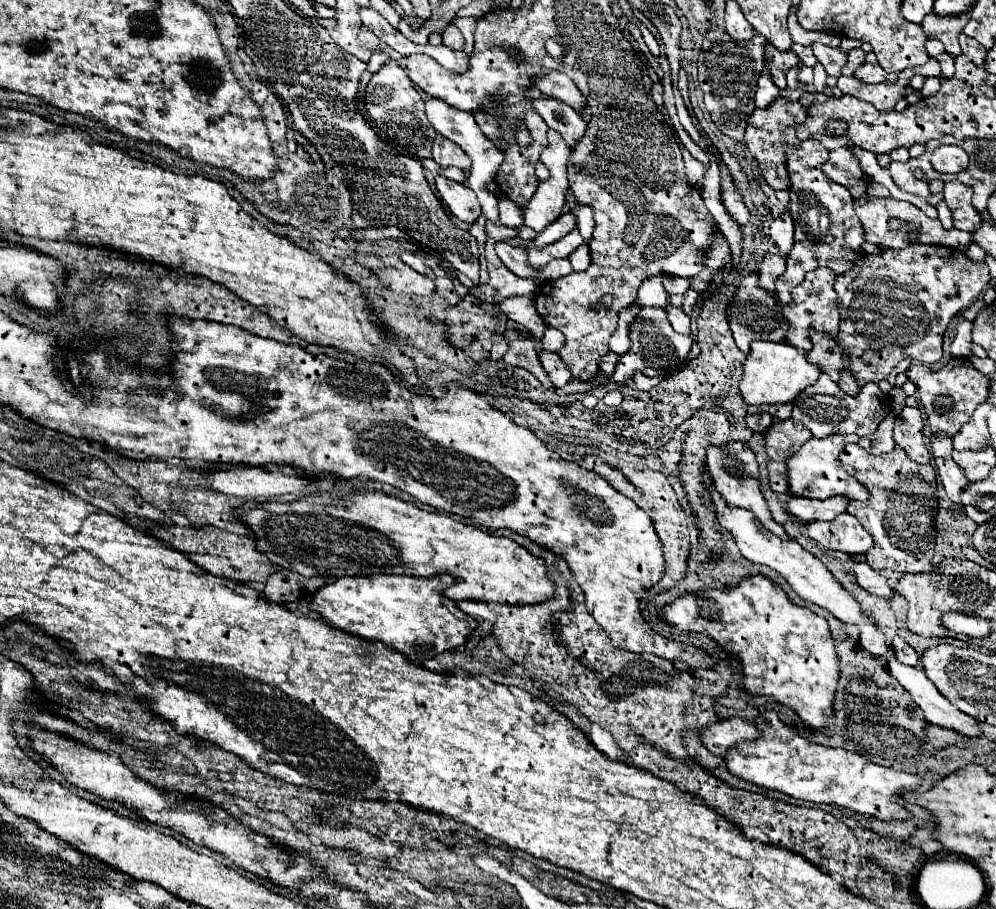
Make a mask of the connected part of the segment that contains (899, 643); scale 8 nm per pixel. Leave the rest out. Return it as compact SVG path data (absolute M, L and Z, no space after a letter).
M900 635L894 637L894 649L896 649L896 657L900 657L900 661L904 661L906 665L920 665L918 653Z

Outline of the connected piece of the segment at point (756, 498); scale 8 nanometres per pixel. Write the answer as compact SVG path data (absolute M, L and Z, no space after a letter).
M732 441L728 445L714 445L708 449L708 461L706 461L706 469L708 469L708 475L712 477L712 483L716 487L716 491L724 497L724 501L728 503L728 507L742 507L742 509L748 509L756 515L756 519L770 531L774 533L776 537L784 539L784 541L794 541L780 523L774 521L770 509L768 509L768 501L766 497L762 495L760 491L760 471L758 471L758 463L756 463L756 457L752 453L752 449L746 445L746 443L738 443L738 441Z

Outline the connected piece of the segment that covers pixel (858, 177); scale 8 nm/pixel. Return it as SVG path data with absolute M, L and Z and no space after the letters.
M840 147L829 152L829 160L822 165L822 171L836 183L848 187L854 199L866 195L868 175L860 169L854 147Z

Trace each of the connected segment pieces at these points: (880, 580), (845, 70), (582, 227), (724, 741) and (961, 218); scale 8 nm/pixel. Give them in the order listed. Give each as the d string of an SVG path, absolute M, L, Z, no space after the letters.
M856 563L854 565L854 575L860 587L864 587L866 591L878 595L878 597L886 597L892 599L896 595L896 591L888 585L886 577L874 569L870 569L868 563Z
M852 49L852 51L848 51L848 61L846 61L846 65L842 67L842 75L852 77L854 71L864 63L864 57L866 57L866 53L864 53L862 49Z
M568 189L568 193L566 193L566 201L570 203L570 209L572 209L572 213L576 215L576 223L578 223L578 231L580 231L580 235L584 237L584 243L590 243L592 241L592 229L594 229L594 219L592 219L592 211L584 211L582 207L576 207L574 205L574 195L572 195L572 191Z
M732 717L732 719L718 721L714 725L708 725L706 729L702 729L700 737L710 753L726 757L728 749L736 747L738 743L756 741L756 737L760 737L760 729L750 721Z
M948 181L944 187L944 201L948 203L952 217L954 217L954 227L962 231L976 231L980 227L980 213L972 205L972 189L964 183Z

